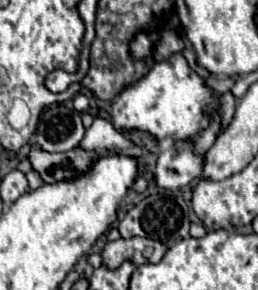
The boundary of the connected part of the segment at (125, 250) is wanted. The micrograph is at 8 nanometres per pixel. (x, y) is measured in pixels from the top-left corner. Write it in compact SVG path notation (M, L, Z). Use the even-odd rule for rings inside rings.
M140 237L118 239L118 241L108 241L100 255L102 255L102 265L106 265L108 269L118 269L124 261L130 261L134 265L158 263L160 257L164 255L164 245Z

